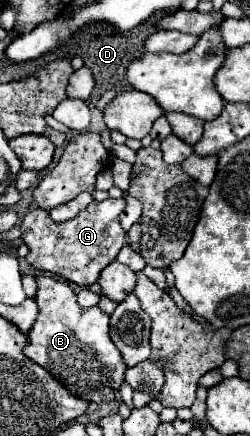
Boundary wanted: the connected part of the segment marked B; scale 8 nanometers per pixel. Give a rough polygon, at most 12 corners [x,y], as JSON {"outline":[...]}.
{"outline":[[36,277],[26,357],[70,393],[116,399],[126,363],[100,307]]}

